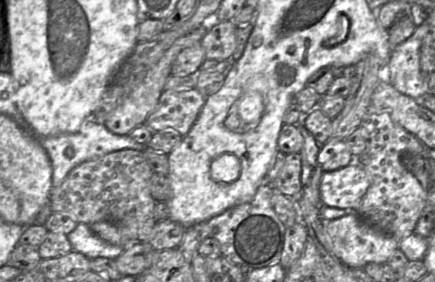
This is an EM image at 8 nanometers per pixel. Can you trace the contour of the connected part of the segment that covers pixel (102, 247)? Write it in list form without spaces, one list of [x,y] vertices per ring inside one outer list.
[[[78,223],[70,232],[68,240],[72,249],[89,259],[110,258],[117,259],[125,250],[125,247],[111,244],[94,234],[88,224]]]

